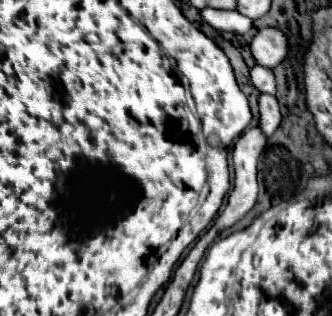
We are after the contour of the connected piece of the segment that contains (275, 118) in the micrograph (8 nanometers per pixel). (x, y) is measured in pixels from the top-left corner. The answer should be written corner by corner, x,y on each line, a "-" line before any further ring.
260,94
258,104
260,104
260,124
258,124
258,128
260,128
262,134
268,138
268,136
272,136
274,130
280,126
282,112
280,112
278,100
276,100
274,96

